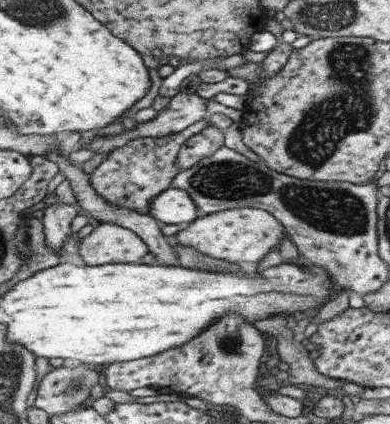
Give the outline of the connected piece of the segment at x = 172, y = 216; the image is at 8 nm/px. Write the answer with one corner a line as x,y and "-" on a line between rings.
173,187
161,193
152,206
152,215
166,224
194,223
201,212
191,192

